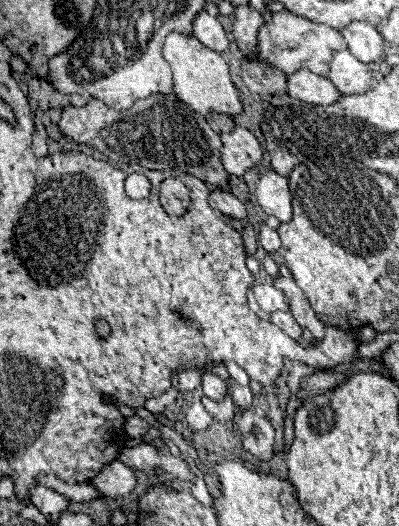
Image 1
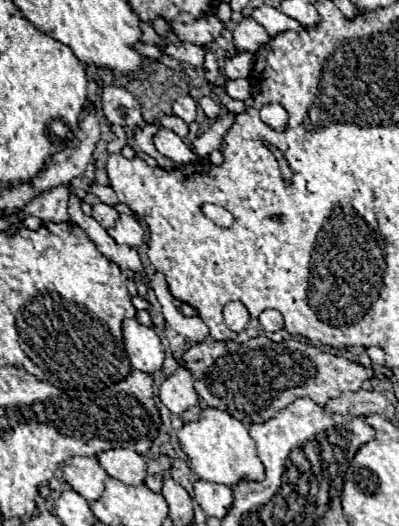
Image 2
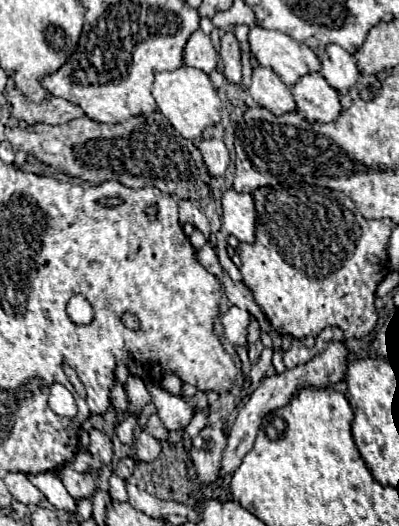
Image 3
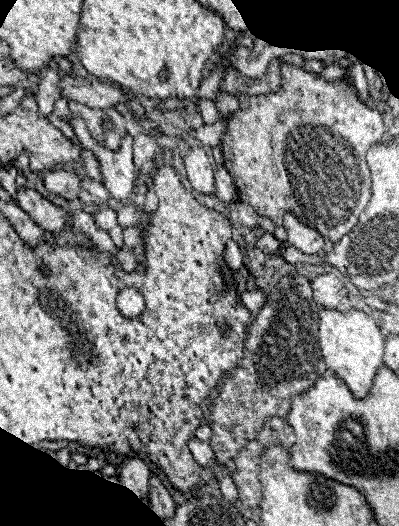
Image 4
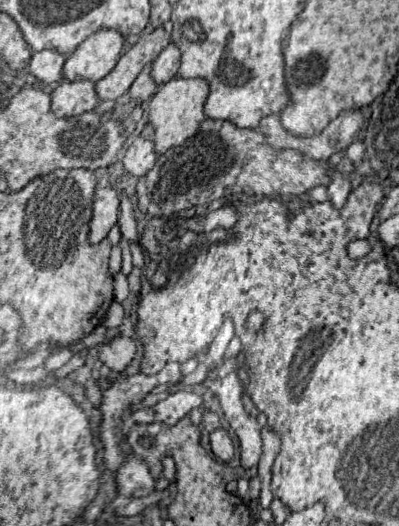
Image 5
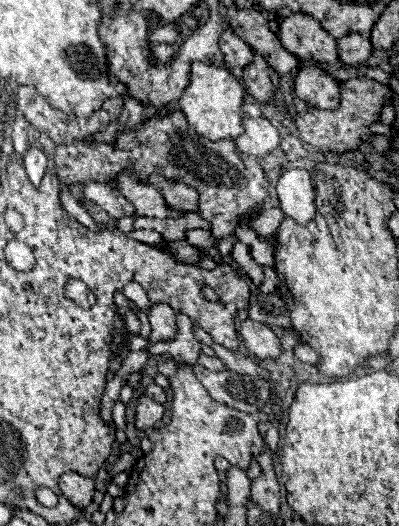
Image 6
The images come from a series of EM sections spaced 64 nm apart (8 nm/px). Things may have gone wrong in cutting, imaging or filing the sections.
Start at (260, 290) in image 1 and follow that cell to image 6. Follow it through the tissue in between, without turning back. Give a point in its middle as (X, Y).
(262, 342)

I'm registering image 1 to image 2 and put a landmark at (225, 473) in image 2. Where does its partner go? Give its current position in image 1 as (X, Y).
(201, 56)

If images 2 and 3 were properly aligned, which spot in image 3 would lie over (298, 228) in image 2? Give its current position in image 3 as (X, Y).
(58, 297)

